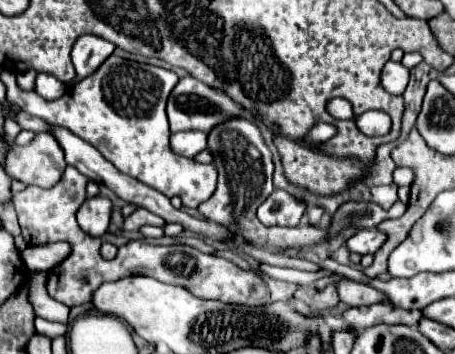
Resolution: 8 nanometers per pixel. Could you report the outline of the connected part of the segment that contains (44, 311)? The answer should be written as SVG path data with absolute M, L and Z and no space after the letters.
M34 272L28 294L30 294L30 304L36 312L36 316L42 316L42 318L54 320L54 322L66 322L70 308L56 302L54 298L50 298L46 292L48 292L46 290L46 272Z

